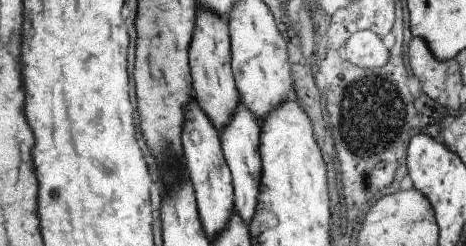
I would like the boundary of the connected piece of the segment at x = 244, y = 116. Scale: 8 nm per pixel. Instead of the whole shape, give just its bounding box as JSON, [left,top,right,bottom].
[219,103,261,226]

